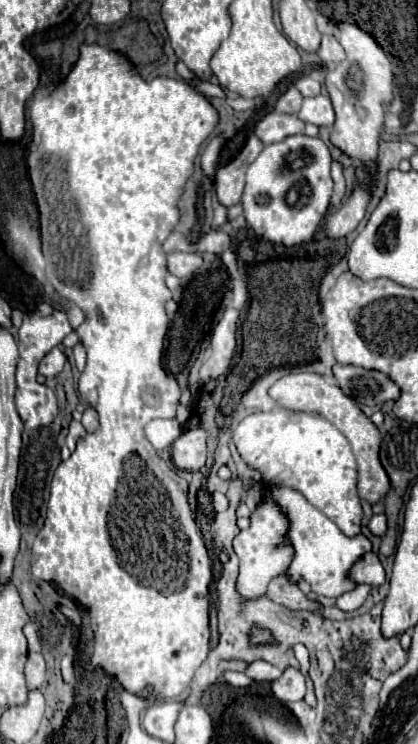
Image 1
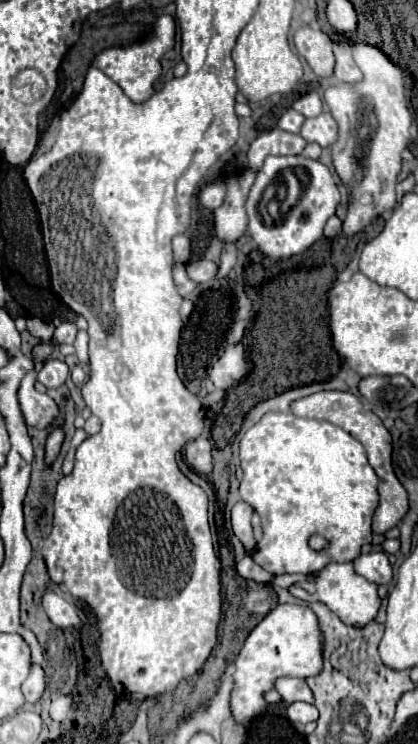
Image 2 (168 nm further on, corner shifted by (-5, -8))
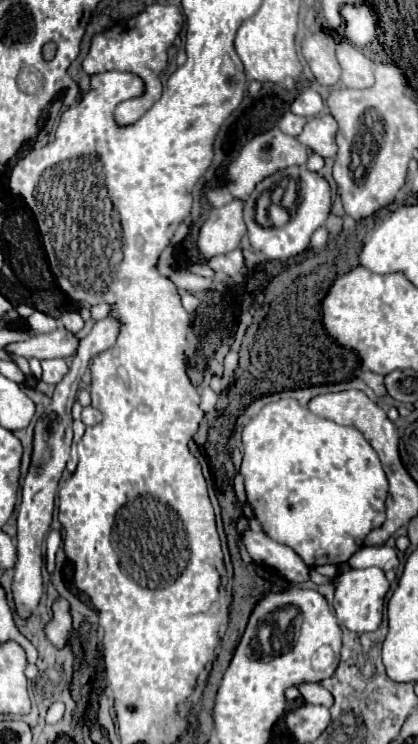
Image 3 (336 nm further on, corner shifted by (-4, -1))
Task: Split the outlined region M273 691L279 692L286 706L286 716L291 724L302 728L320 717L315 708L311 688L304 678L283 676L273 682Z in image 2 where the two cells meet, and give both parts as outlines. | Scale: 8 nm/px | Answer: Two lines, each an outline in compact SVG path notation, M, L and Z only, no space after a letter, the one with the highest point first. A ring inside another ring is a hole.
M283 676L273 682L273 691L279 692L283 702L287 705L292 702L307 702L314 704L311 688L304 678Z
M292 702L286 706L286 716L291 724L302 728L306 723L317 721L320 717L315 704L307 702Z

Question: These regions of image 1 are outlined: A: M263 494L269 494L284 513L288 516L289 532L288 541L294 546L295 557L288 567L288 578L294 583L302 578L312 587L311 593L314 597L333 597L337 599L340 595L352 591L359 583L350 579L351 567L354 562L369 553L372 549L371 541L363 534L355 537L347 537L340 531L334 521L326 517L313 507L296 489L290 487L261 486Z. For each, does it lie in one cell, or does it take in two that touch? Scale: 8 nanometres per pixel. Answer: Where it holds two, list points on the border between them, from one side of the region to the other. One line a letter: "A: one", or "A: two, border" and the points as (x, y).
A: one

